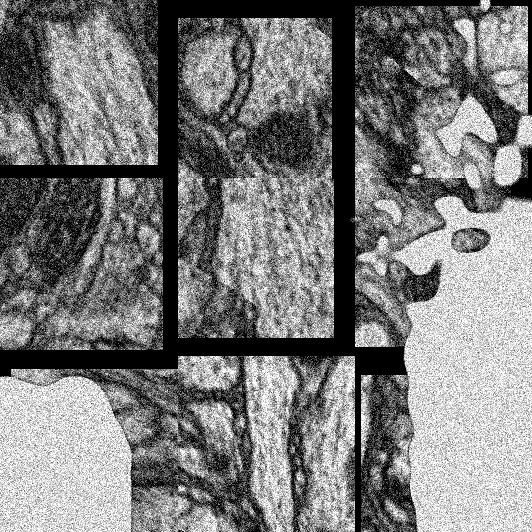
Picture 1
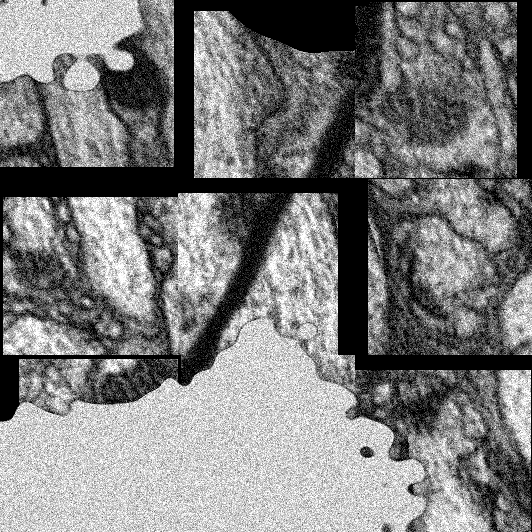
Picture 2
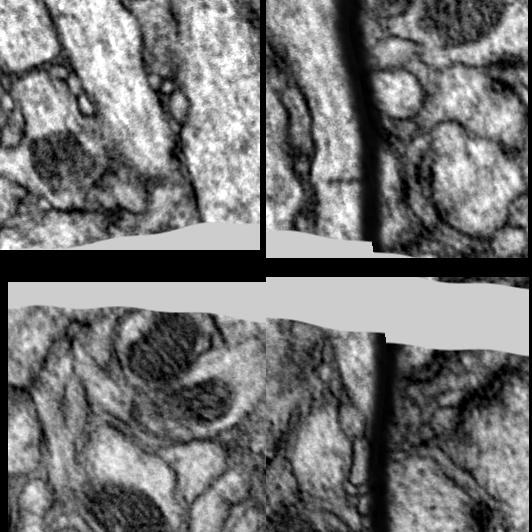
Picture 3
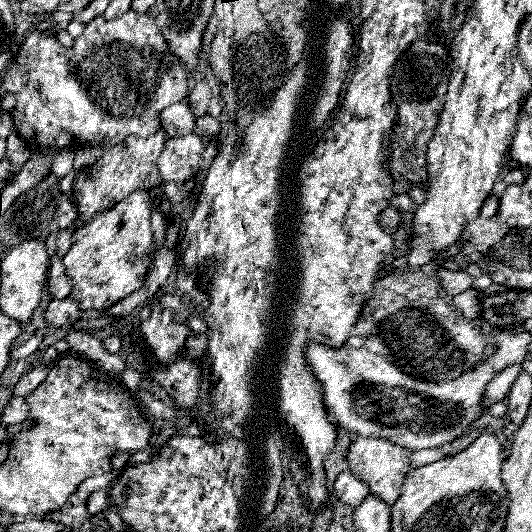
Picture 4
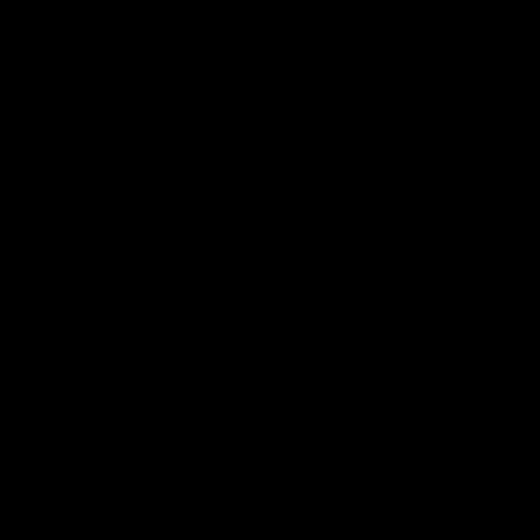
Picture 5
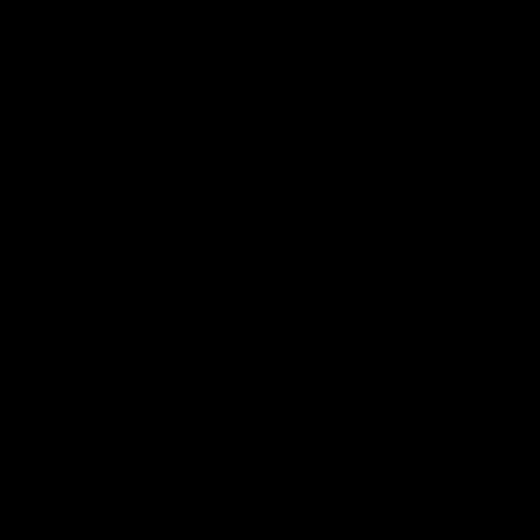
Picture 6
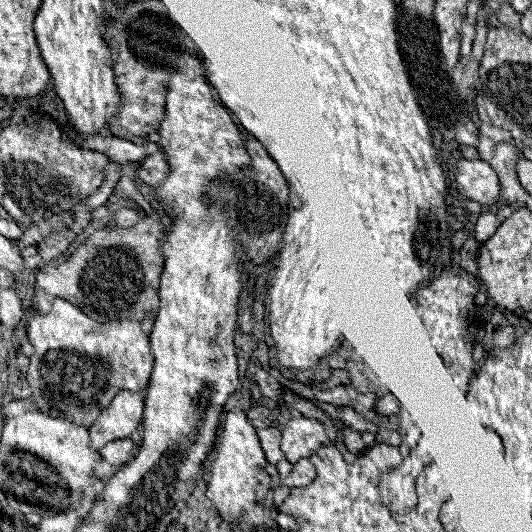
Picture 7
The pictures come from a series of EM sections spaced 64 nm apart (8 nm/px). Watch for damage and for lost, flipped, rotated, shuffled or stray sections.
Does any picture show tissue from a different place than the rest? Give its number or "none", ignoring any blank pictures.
none

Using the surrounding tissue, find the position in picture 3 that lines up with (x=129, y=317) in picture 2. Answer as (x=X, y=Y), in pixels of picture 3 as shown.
(x=154, y=184)

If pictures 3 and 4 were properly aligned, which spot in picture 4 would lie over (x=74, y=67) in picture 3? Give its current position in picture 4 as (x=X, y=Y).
(x=498, y=172)

